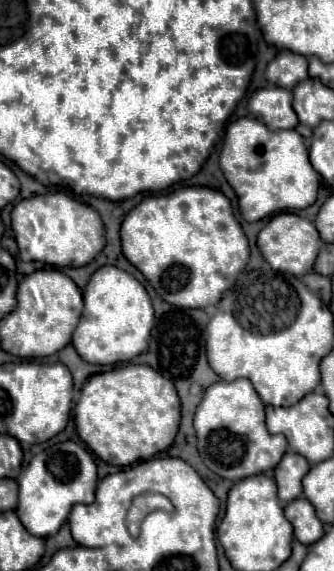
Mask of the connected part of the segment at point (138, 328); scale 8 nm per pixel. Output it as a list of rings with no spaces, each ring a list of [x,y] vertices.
[[[113,265],[97,269],[83,291],[83,301],[85,309],[71,343],[87,363],[115,365],[131,361],[147,349],[153,329],[153,305],[145,287],[133,275]]]

